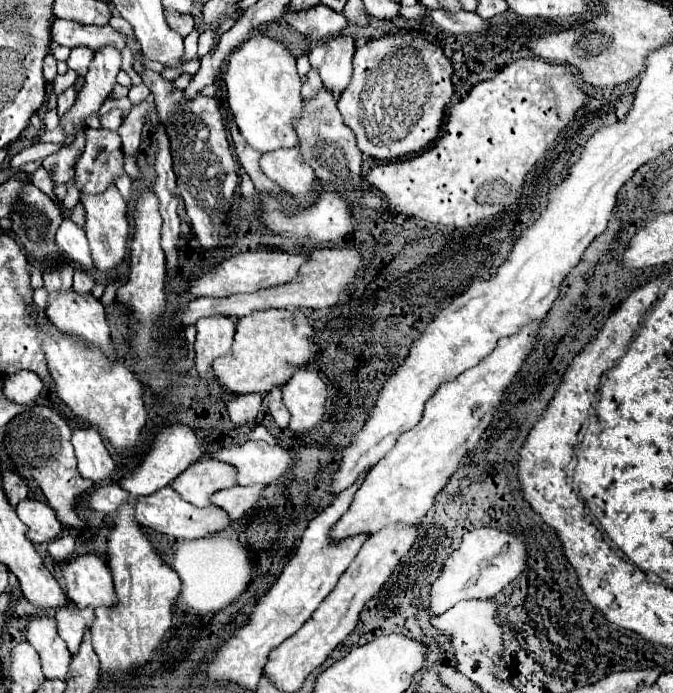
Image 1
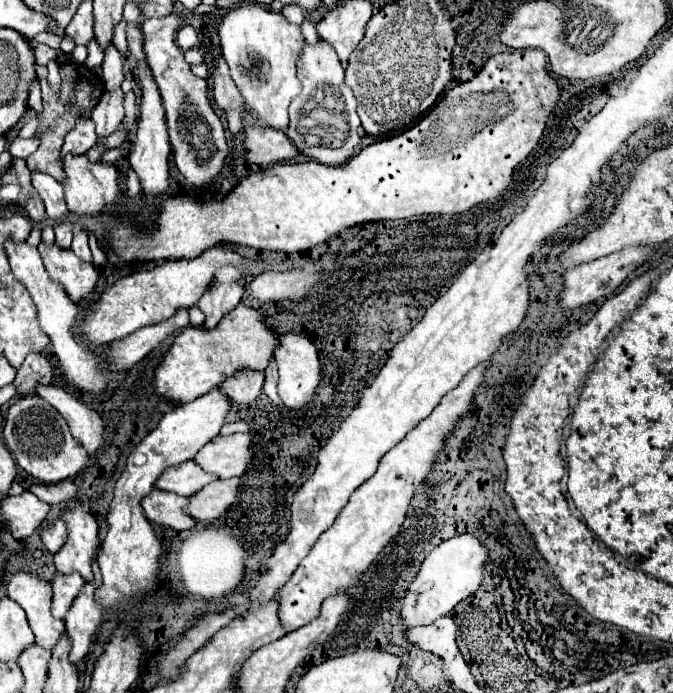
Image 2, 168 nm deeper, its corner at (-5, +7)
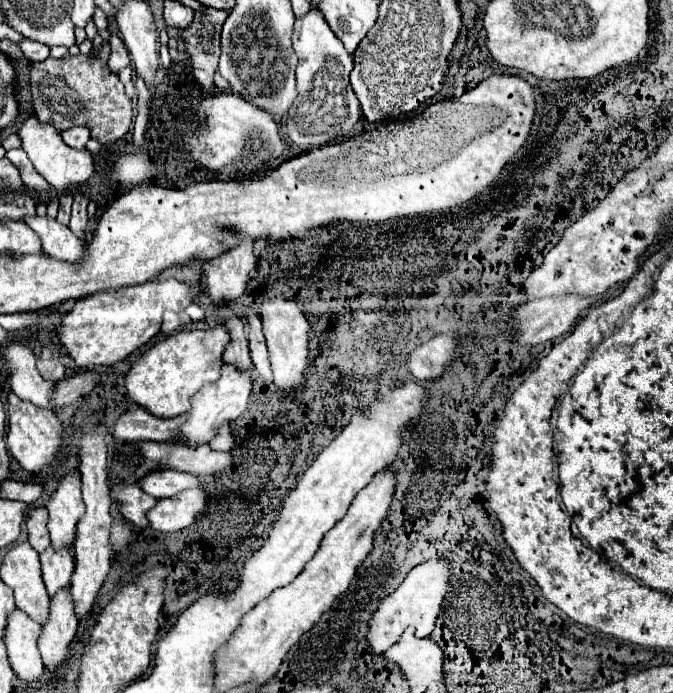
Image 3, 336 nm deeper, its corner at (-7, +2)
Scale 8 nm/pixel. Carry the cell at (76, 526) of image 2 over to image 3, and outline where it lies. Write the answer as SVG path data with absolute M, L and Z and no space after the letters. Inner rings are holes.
M75 468L59 480L59 486L47 500L45 508L49 512L47 528L53 548L73 548L77 520L85 512L85 506L81 502L81 480Z

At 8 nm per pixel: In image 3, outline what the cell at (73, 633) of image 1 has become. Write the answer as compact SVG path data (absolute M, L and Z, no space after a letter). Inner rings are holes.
M51 546L39 554L39 562L41 562L43 582L47 586L49 596L55 596L55 592L59 588L65 588L71 584L71 576L73 576L73 568L75 568L73 550L69 550L69 548L55 550Z

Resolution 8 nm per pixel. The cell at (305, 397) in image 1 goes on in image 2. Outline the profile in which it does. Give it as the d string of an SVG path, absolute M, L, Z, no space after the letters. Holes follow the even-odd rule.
M279 333L279 339L281 345L275 349L275 361L279 367L279 397L289 409L301 409L313 399L315 389L321 383L321 363L317 349L309 339L295 333Z

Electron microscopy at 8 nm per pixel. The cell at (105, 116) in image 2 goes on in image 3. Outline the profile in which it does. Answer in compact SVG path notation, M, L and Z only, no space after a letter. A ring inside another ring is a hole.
M111 34L109 44L111 44L109 66L111 66L111 70L113 70L113 72L119 72L121 68L125 68L125 66L129 66L129 64L131 64L131 62L129 62L129 50L125 48L123 40L121 40L117 34Z

